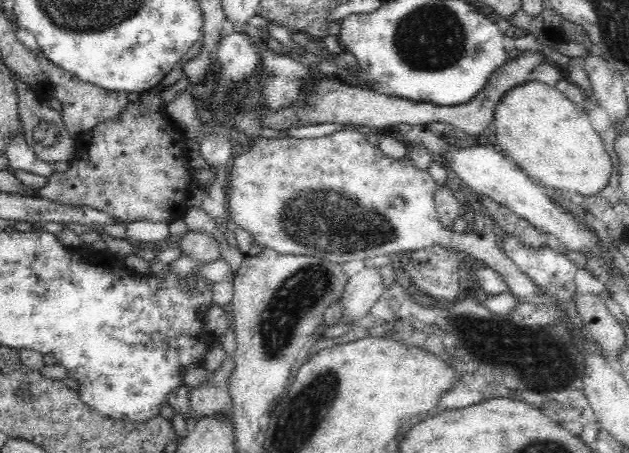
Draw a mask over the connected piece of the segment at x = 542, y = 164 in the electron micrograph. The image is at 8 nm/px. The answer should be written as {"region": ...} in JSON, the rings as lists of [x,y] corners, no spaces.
{"region":[[[538,80],[514,86],[494,108],[496,148],[546,190],[569,190],[594,196],[608,184],[611,156],[592,127],[587,112],[556,87]]]}

